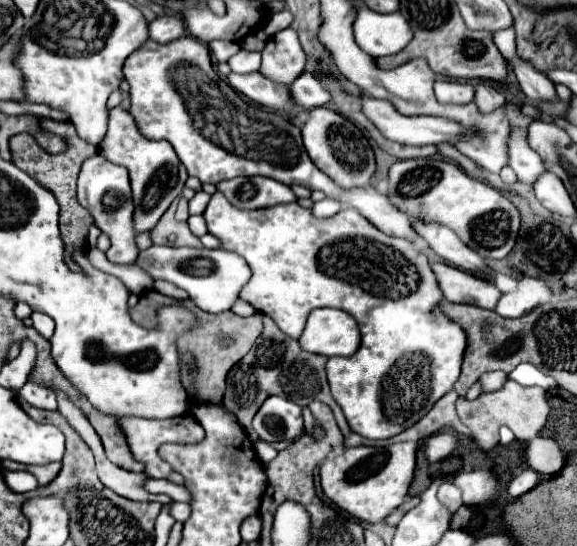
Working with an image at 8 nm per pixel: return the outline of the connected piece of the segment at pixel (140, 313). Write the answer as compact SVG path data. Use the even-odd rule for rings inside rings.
M155 290L145 291L133 309L129 309L133 321L145 327L157 327L157 310L159 307L177 304L178 301L161 295Z

